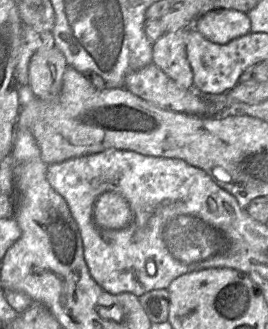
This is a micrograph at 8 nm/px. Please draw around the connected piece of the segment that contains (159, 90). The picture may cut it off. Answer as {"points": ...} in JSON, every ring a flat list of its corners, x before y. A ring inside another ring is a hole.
{"points":[[154,64,129,74,123,88,165,110,193,115,214,115,214,106,203,95,193,88,179,87]]}

